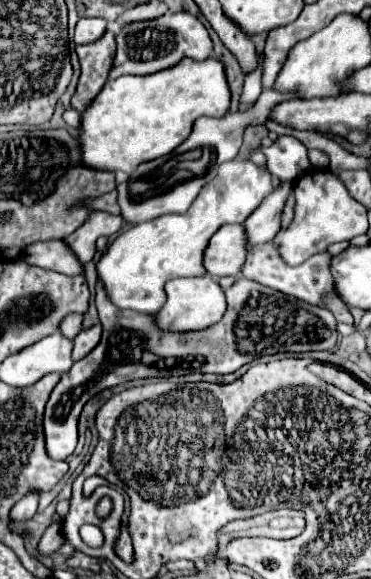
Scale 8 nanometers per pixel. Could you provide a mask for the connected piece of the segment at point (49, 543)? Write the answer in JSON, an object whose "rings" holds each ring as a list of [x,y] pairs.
{"rings":[[[60,523],[52,524],[49,527],[49,539],[40,540],[37,546],[39,554],[52,555],[52,553],[56,553],[62,547],[65,539],[61,530]]]}

